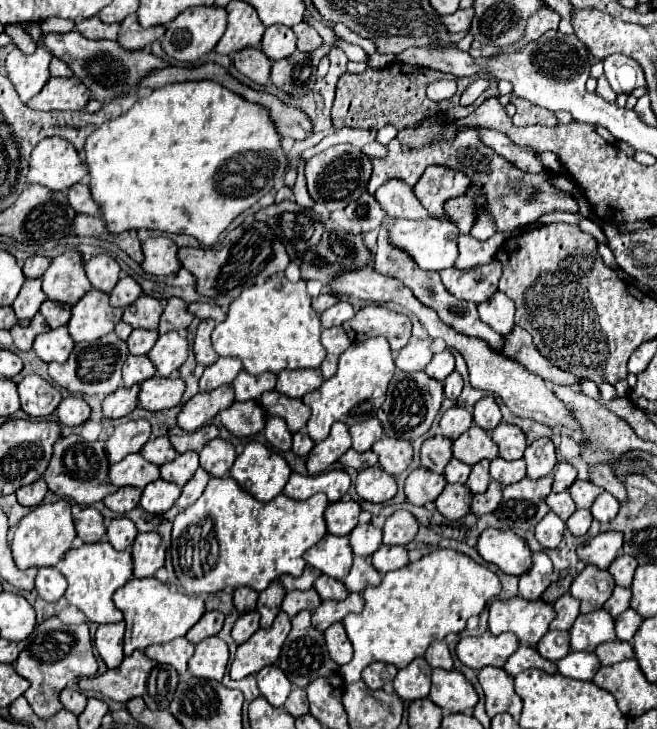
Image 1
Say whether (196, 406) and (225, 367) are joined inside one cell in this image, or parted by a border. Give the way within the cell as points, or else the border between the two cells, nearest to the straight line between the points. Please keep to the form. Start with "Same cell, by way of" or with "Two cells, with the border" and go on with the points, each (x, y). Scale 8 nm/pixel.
Two cells, with the border (200, 392), (209, 392), (213, 391), (213, 389), (217, 389), (217, 387), (221, 387), (221, 385), (232, 384)

